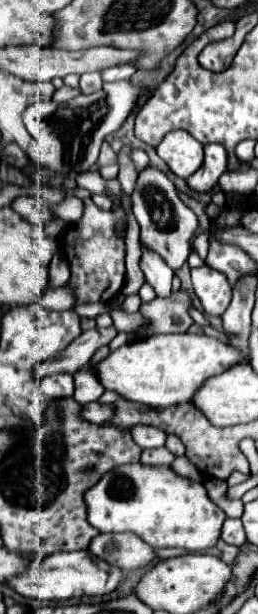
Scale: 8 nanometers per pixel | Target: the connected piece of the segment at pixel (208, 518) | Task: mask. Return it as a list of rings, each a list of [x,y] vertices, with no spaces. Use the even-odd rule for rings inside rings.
[[[141,462],[129,466],[117,466],[107,472],[91,490],[85,494],[89,506],[89,522],[99,532],[133,532],[145,544],[153,548],[183,548],[191,552],[213,548],[221,536],[221,526],[225,522],[225,512],[215,506],[201,482],[177,476],[169,466],[145,466]]]

